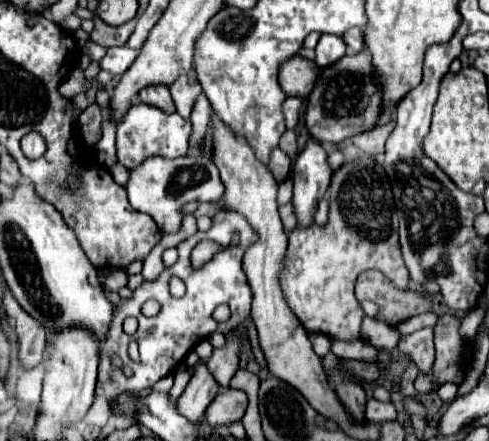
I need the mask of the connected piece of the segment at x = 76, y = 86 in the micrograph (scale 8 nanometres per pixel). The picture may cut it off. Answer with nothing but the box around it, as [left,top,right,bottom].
[59,67,93,99]

